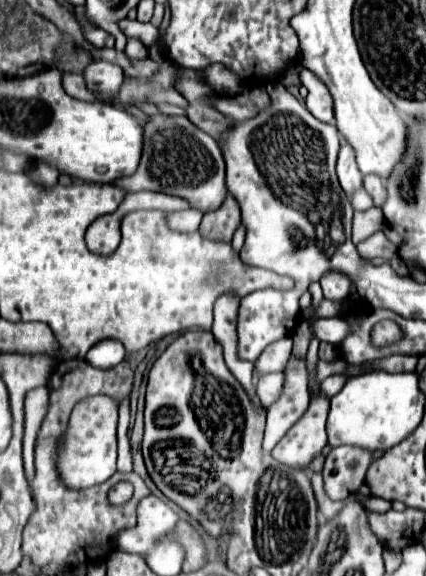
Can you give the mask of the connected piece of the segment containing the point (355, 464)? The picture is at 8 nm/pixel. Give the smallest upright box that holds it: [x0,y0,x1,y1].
[323,446,373,500]

